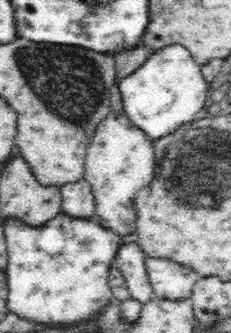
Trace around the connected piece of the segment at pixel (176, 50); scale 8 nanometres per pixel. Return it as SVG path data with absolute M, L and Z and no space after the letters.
M179 42L153 49L137 70L119 81L125 111L135 125L154 139L171 134L181 125L192 123L195 114L204 108L209 83L201 72L201 61Z

